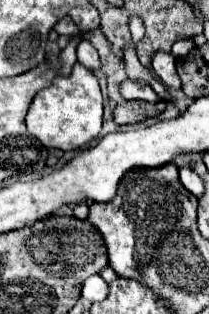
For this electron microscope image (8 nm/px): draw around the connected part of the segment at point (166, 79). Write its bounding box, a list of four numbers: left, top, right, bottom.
[152,51,181,90]

